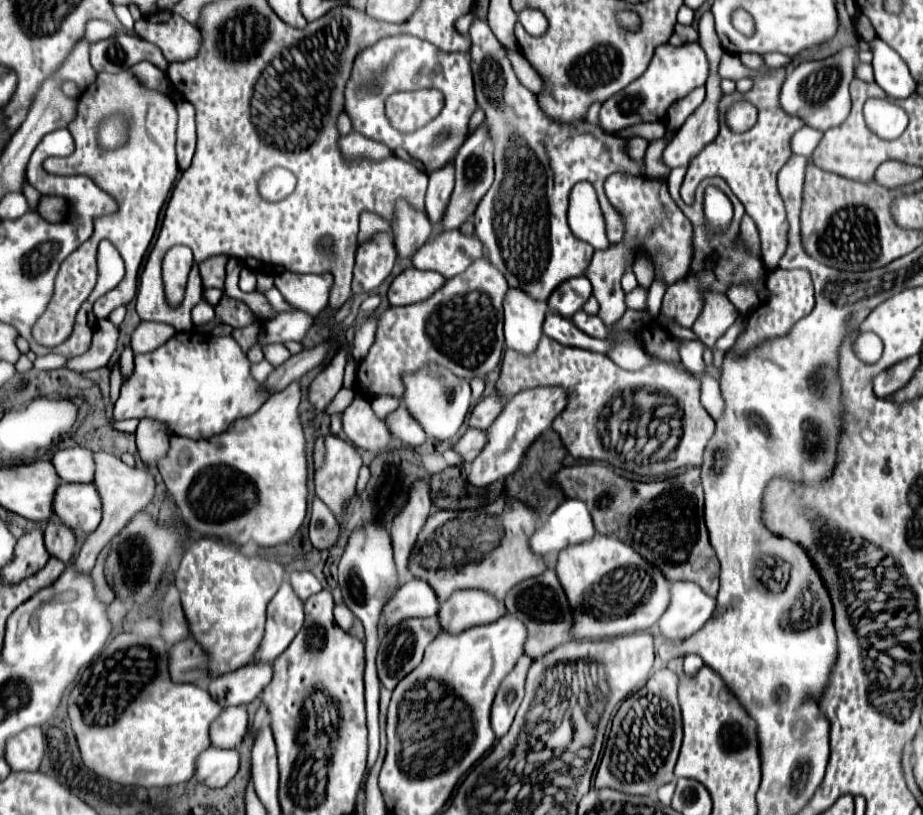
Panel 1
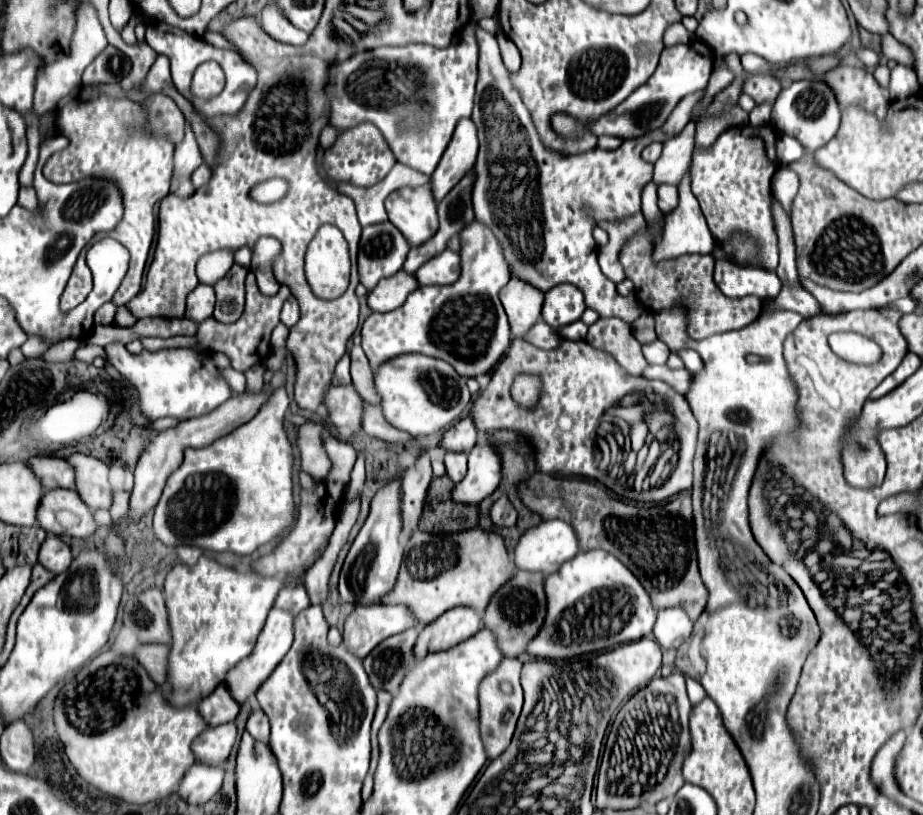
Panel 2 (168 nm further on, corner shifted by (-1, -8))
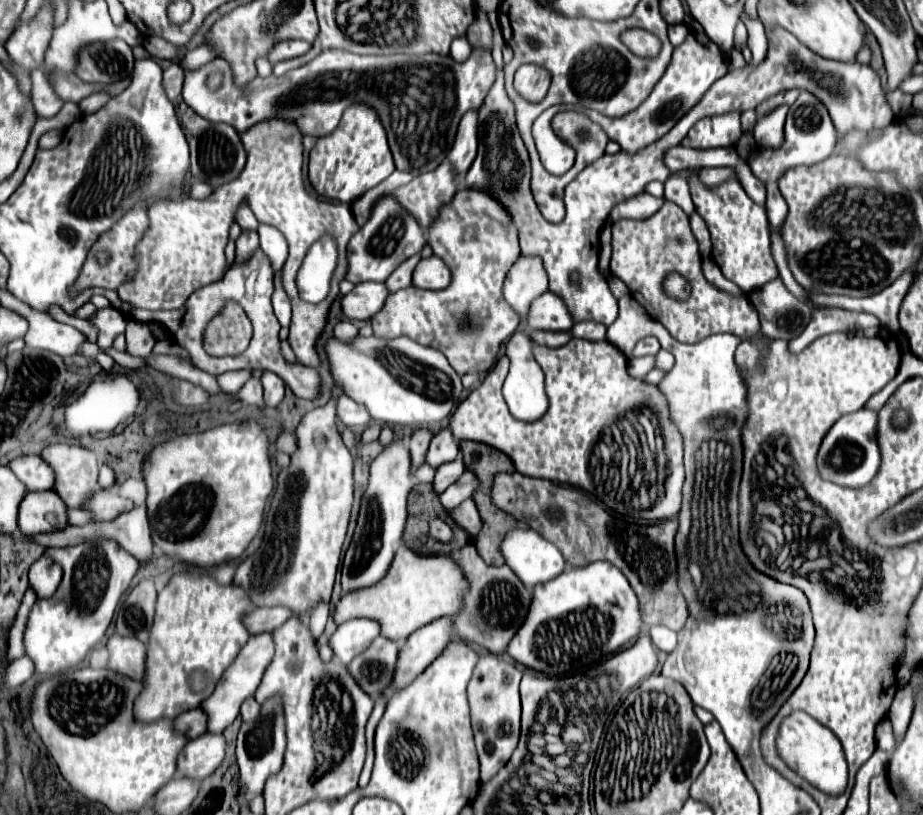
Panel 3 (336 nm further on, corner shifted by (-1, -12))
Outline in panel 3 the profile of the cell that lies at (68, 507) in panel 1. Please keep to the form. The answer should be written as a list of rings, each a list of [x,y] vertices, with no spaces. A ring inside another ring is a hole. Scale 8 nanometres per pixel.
[[[54,490],[26,492],[26,498],[22,498],[22,506],[18,508],[18,528],[22,534],[34,536],[64,526],[68,526],[66,504]]]

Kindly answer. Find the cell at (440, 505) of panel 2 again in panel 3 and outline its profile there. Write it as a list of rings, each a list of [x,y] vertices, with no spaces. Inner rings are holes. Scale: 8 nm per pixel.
[[[418,484],[408,496],[408,522],[404,530],[404,544],[410,546],[410,550],[416,550],[416,554],[450,554],[452,550],[458,550],[470,542],[468,534],[454,522],[450,524],[454,530],[454,538],[450,544],[438,544],[430,540],[428,522],[434,518],[450,524],[450,514],[440,504],[438,494],[432,490],[432,484]]]

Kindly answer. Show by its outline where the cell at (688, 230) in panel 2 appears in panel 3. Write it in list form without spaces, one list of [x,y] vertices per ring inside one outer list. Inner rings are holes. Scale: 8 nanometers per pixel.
[[[692,214],[690,216],[690,228],[698,240],[698,246],[700,246],[700,254],[702,256],[710,256],[710,250],[712,250],[712,242],[710,242],[710,234],[708,234],[708,226],[706,222],[700,218],[700,214]]]

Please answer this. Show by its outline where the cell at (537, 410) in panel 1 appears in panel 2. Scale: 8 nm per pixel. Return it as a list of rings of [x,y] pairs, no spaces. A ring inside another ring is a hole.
[[[482,434],[468,454],[468,474],[454,486],[452,498],[456,502],[480,504],[488,498],[502,480],[502,460],[498,458],[496,444]]]

